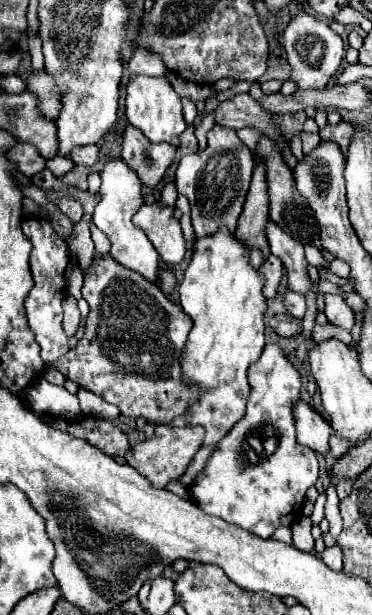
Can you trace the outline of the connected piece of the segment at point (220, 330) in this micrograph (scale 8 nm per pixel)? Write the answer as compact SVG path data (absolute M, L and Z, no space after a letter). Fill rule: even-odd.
M222 226L214 234L196 238L178 292L184 312L194 322L184 346L182 380L202 388L200 400L192 404L188 412L192 426L200 424L206 428L204 444L216 444L244 418L246 396L250 394L246 370L250 362L260 358L266 344L264 314L268 304L262 292L264 284L264 274L250 264L248 246L242 244L236 234L230 234L228 228Z

